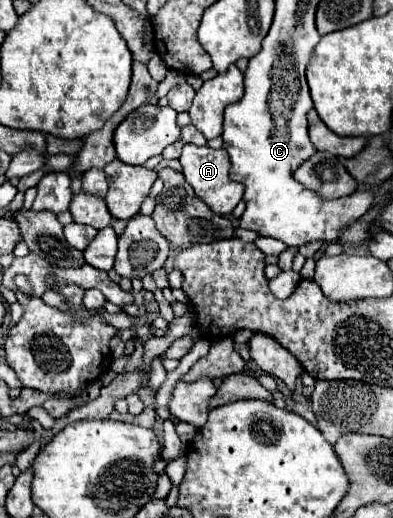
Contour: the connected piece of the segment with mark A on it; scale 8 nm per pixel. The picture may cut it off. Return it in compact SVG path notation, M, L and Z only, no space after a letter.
M185 144L183 146L183 152L181 152L181 158L179 158L181 166L183 166L183 176L185 180L193 186L195 194L217 214L225 216L225 214L231 214L233 208L239 204L239 200L243 198L243 192L245 192L245 186L241 182L233 182L229 178L229 156L227 156L227 150L219 148L219 150L213 150L209 146L195 146L195 144Z

